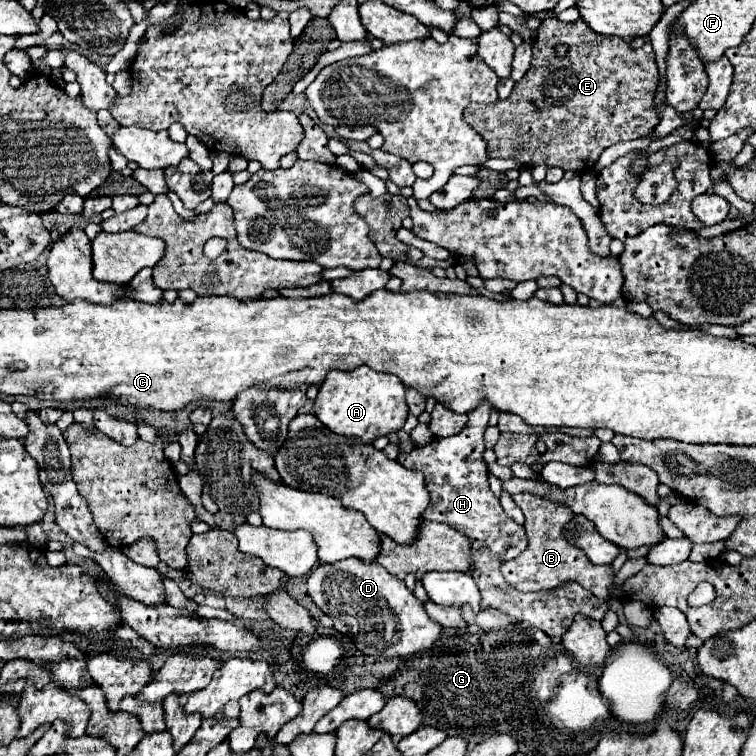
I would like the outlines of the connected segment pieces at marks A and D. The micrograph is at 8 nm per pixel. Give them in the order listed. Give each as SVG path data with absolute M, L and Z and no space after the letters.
M366 365L354 371L330 371L320 385L314 401L314 413L330 431L356 439L358 443L372 443L376 437L402 429L408 417L404 393L404 383L394 375L378 373Z
M358 557L338 563L320 563L308 577L312 601L334 621L334 629L356 639L356 647L374 657L412 657L430 649L442 633L418 597L402 579L390 575L376 561L366 563Z

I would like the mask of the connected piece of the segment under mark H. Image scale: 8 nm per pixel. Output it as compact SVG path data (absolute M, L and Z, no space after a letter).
M486 399L478 403L476 409L468 411L468 423L464 429L454 437L434 437L424 447L414 447L410 453L400 453L398 461L406 469L422 471L426 477L426 489L430 493L430 505L424 511L422 519L446 523L466 535L472 545L472 565L470 575L474 577L480 593L482 593L482 607L494 607L506 615L512 615L516 621L524 621L532 627L542 629L550 637L560 637L566 633L564 625L570 627L572 617L576 613L590 615L592 619L602 619L608 603L594 597L578 583L566 583L556 587L554 591L540 591L540 593L520 593L510 587L500 575L500 563L506 559L516 557L520 551L526 549L526 533L524 527L510 519L498 497L490 491L488 485L488 465L482 459L484 453L484 429L488 427L490 405Z

